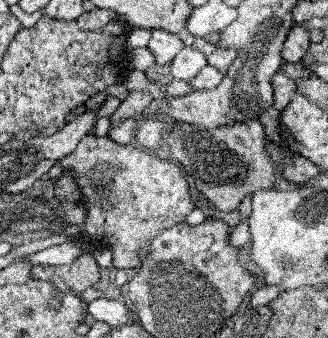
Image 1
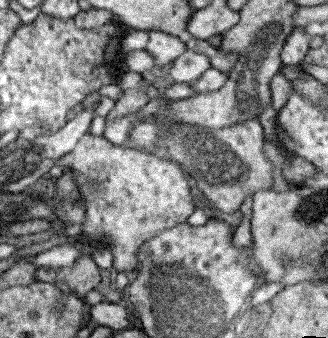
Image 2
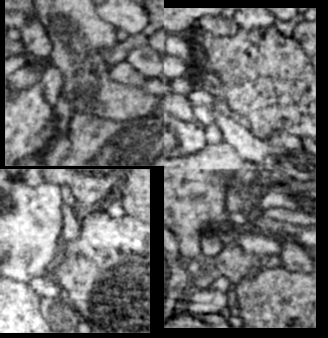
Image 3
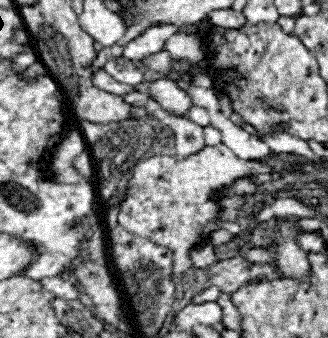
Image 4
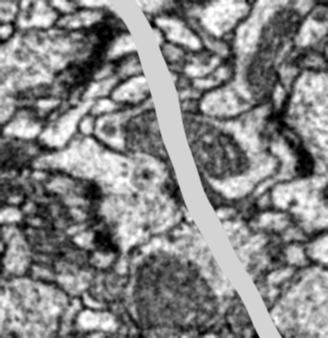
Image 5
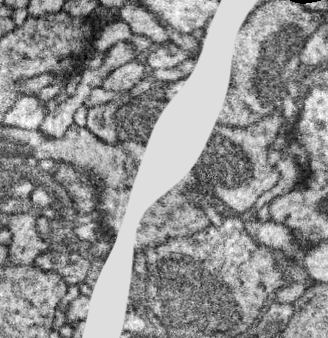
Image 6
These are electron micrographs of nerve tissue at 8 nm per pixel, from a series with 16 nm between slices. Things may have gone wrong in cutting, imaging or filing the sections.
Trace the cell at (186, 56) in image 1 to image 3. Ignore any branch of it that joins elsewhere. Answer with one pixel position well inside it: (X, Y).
(147, 62)

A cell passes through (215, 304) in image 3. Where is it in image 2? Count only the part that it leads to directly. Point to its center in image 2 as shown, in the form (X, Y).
(117, 318)

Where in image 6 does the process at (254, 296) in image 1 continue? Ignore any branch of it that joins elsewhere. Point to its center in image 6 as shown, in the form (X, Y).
(291, 294)

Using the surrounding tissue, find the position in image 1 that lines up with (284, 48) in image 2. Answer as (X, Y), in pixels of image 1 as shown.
(285, 44)

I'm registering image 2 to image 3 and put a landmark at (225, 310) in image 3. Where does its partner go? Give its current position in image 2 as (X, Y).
(92, 324)

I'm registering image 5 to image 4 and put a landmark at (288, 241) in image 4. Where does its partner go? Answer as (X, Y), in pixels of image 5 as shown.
(13, 248)

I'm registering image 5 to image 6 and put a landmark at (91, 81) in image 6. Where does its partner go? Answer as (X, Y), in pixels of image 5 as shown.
(98, 90)

